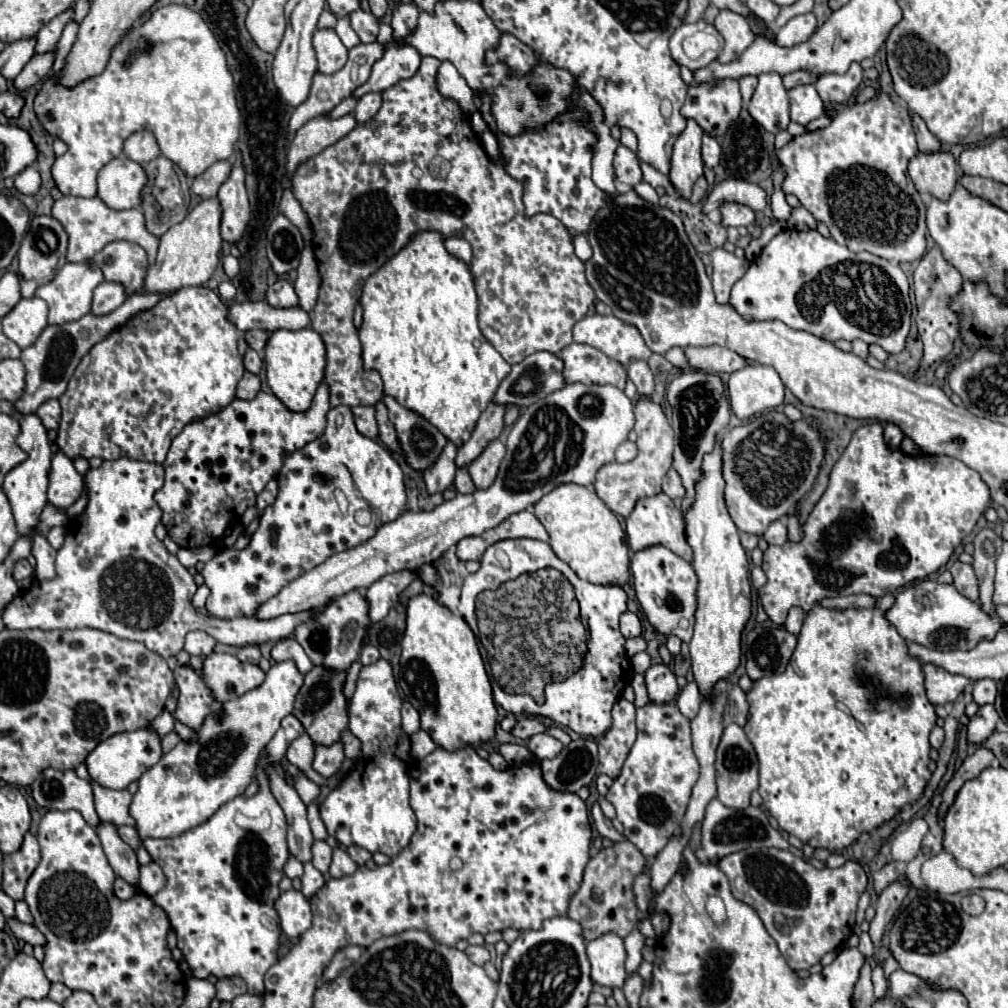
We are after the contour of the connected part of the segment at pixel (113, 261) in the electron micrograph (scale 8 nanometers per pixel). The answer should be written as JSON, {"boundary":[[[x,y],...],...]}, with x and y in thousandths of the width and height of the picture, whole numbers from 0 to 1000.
{"boundary":[[[113,239],[93,253],[91,261],[101,265],[105,279],[121,281],[131,293],[137,291],[137,285],[141,285],[141,273],[145,273],[147,255],[137,241]]]}

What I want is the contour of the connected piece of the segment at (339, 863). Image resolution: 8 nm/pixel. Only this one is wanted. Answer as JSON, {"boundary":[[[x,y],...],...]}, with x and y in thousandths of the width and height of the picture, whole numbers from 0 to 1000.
{"boundary":[[[333,840],[333,842],[331,842],[331,852],[329,852],[329,858],[327,858],[325,868],[331,870],[331,872],[335,872],[335,870],[349,868],[353,862],[355,862],[355,858],[345,850],[345,846],[339,844],[337,840]]]}

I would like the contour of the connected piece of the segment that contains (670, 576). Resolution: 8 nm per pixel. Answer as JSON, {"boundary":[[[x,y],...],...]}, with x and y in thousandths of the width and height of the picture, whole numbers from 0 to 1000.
{"boundary":[[[647,541],[637,547],[627,549],[625,564],[629,572],[629,584],[631,592],[635,596],[635,602],[643,616],[649,620],[651,626],[657,630],[671,630],[679,638],[687,632],[688,622],[688,606],[690,606],[690,580],[692,572],[688,570],[688,564],[683,557],[669,551],[657,541]]]}

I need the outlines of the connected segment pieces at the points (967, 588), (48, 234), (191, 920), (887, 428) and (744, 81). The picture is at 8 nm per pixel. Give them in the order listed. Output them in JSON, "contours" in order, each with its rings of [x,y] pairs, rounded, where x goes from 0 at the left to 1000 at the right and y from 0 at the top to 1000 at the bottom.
{"contours":[[[[946,557],[942,563],[942,568],[946,572],[946,582],[958,590],[964,596],[970,596],[970,576],[966,570],[964,561],[958,561],[954,557]]],[[[38,213],[30,219],[28,231],[20,243],[18,249],[18,275],[20,275],[20,285],[22,285],[22,295],[34,295],[34,289],[42,281],[50,281],[54,273],[62,267],[62,261],[65,261],[65,245],[67,245],[67,233],[58,217],[52,213]]],[[[286,709],[280,713],[278,723],[262,741],[262,747],[256,753],[256,759],[254,759],[256,787],[252,791],[238,789],[234,793],[228,793],[204,816],[177,830],[169,830],[169,832],[147,830],[141,834],[151,854],[159,858],[163,868],[167,870],[165,880],[153,888],[153,896],[159,898],[167,906],[169,918],[175,922],[175,928],[177,928],[177,939],[181,947],[185,949],[190,965],[198,971],[204,971],[206,967],[214,967],[216,971],[240,969],[244,973],[246,985],[250,987],[260,987],[262,967],[276,953],[276,939],[278,939],[280,924],[278,924],[278,914],[276,914],[272,896],[278,890],[276,876],[282,870],[280,862],[288,850],[288,844],[284,838],[282,805],[268,785],[268,773],[264,769],[264,761],[278,759],[280,753],[284,751],[286,739],[302,727],[304,725],[300,717],[292,709]]],[[[879,420],[877,422],[877,436],[879,436],[881,441],[885,441],[887,445],[893,445],[895,434],[897,434],[897,430],[893,428],[891,422],[887,422],[887,420]]],[[[740,74],[740,76],[732,78],[732,82],[734,82],[734,92],[736,92],[738,102],[744,100],[744,96],[746,96],[746,92],[748,92],[748,86],[750,86],[750,80],[752,80],[752,78],[746,76],[746,74]]]]}

